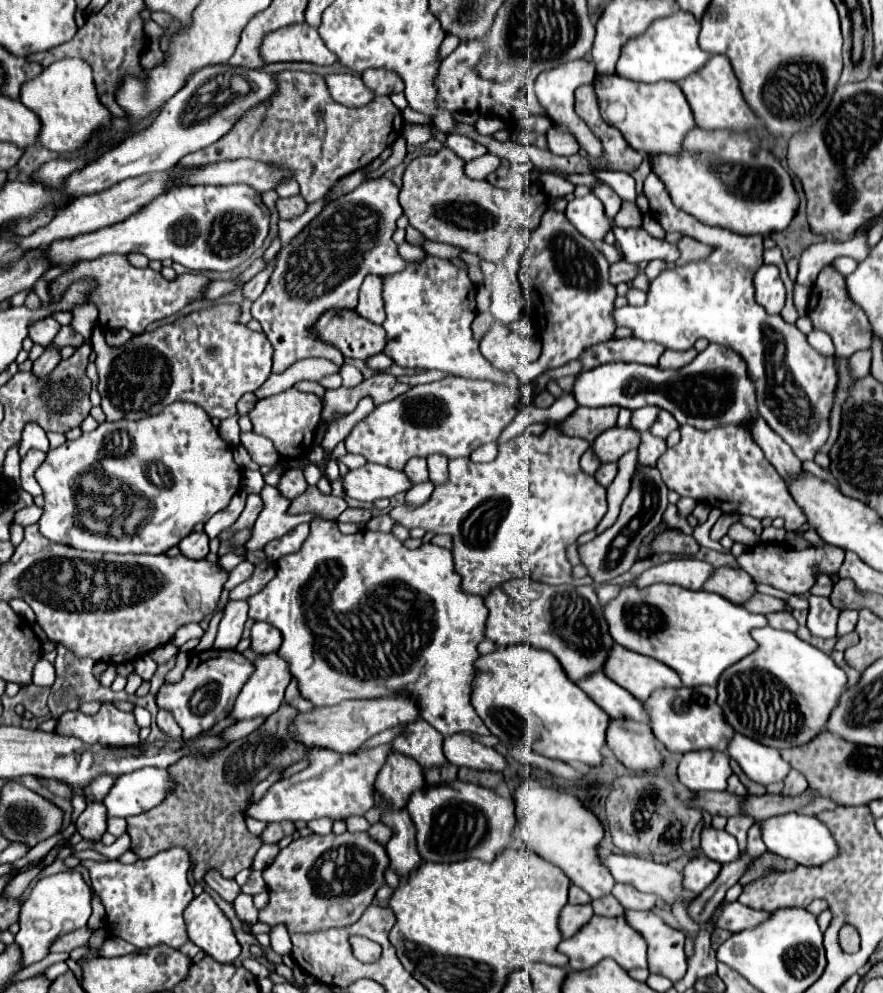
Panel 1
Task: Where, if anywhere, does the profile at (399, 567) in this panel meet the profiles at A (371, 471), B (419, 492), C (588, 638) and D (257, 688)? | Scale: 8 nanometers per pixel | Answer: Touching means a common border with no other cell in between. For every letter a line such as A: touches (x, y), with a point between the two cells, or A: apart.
A: apart
B: apart
C: touches (486, 618)
D: touches (287, 662)

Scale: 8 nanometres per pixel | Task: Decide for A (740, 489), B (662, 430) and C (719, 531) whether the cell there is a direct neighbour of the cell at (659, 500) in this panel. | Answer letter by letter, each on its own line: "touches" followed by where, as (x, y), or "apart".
A: touches (661, 478)
B: apart
C: apart

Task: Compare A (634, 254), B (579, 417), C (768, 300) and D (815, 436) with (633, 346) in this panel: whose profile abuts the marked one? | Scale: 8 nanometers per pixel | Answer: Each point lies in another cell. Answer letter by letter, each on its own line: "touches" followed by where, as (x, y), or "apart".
A: apart
B: apart
C: apart
D: touches (650, 340)

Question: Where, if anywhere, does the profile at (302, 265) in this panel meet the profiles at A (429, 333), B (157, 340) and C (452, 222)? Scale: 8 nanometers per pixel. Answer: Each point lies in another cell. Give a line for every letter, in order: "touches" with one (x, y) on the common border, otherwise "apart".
A: touches (396, 272)
B: touches (273, 349)
C: touches (398, 201)

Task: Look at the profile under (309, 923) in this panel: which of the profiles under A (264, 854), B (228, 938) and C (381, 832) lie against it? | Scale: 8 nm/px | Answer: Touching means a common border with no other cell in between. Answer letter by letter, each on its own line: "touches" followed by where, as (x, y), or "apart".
A: touches (272, 862)
B: apart
C: touches (374, 839)

